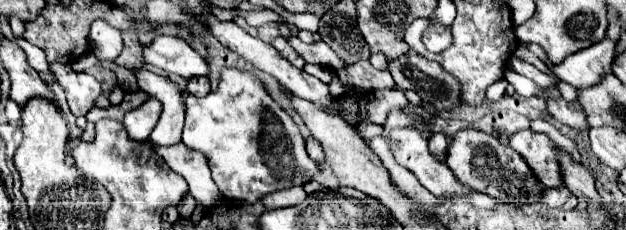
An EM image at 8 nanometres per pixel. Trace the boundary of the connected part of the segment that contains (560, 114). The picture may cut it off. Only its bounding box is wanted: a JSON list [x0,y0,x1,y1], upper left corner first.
[547,98,589,130]

